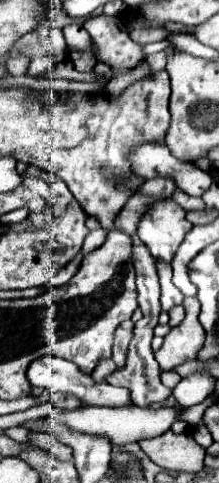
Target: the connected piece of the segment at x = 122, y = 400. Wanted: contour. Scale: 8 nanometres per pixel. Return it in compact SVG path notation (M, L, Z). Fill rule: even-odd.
M45 355L45 357L37 359L37 361L33 361L29 365L29 369L27 369L27 379L29 379L31 385L39 385L43 389L49 389L51 393L71 393L71 395L79 397L87 405L109 405L109 407L133 405L129 389L113 387L113 385L101 383L101 381L93 381L93 377L81 373L75 363L65 361L61 357L55 357L55 355Z

